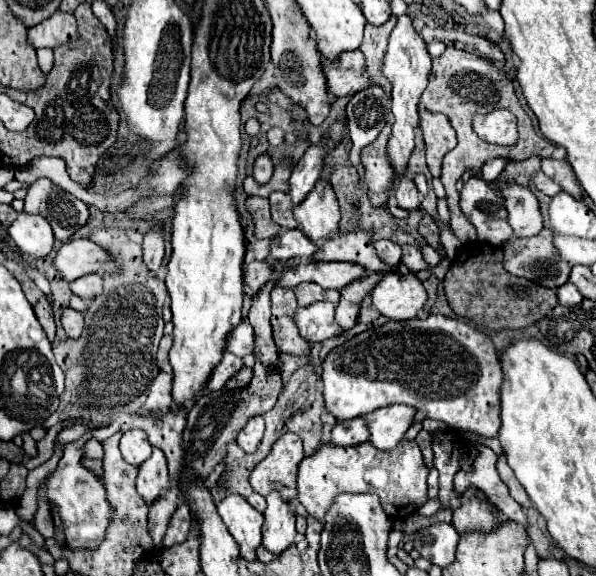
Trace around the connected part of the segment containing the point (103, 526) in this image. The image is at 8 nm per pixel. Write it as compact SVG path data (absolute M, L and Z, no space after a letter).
M80 438L64 448L64 456L56 472L46 482L48 504L60 516L64 536L66 536L66 546L70 550L78 550L78 548L96 550L106 540L106 530L114 516L114 508L106 502L106 488L102 478L94 474L94 470L88 470L86 466L82 466L80 462L84 442L86 440Z

